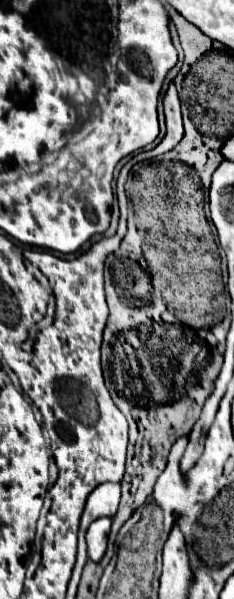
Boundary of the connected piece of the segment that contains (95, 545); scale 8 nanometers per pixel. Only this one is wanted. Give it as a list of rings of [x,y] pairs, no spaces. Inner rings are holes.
[[[98,518],[96,522],[90,524],[86,532],[86,544],[88,544],[88,558],[92,562],[98,562],[104,552],[106,552],[106,540],[108,540],[108,530],[110,530],[112,520],[110,518]]]

